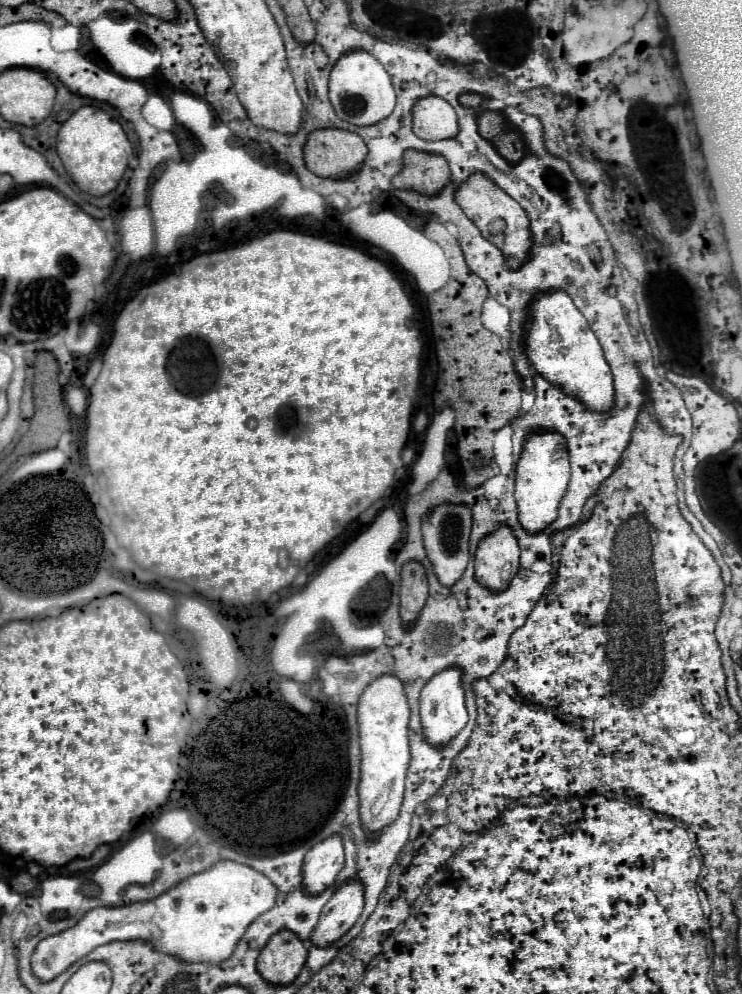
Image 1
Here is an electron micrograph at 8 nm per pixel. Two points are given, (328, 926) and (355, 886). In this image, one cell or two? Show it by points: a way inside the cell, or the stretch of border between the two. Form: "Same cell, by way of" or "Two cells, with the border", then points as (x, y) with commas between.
Same cell, by way of (330, 921), (353, 902)

